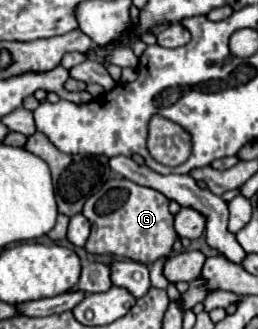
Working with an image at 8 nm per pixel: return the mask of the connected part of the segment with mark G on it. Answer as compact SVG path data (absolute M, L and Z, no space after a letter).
M110 178L88 196L82 214L90 218L92 224L92 232L84 246L90 254L112 254L150 266L172 252L176 240L174 216L168 210L168 198L154 188L140 186L126 178Z

